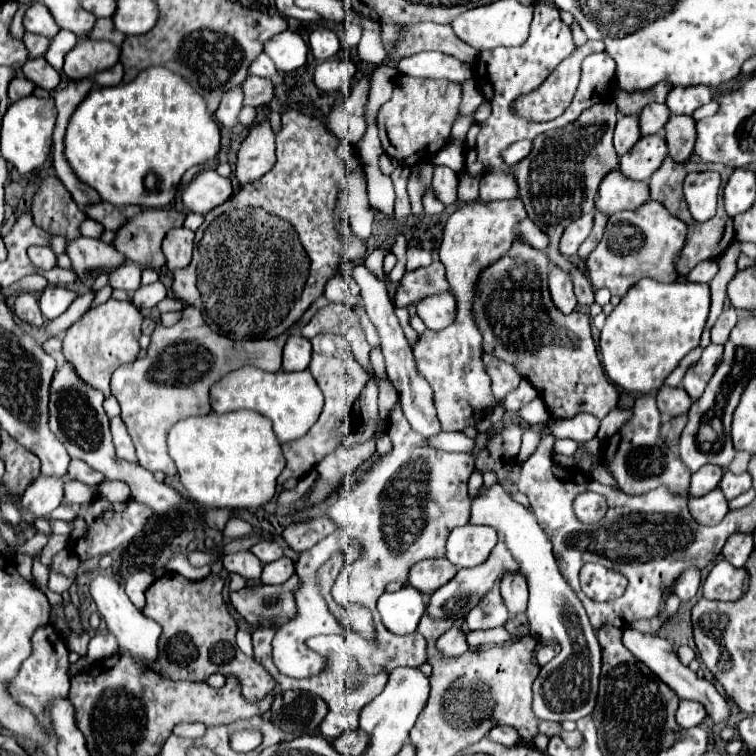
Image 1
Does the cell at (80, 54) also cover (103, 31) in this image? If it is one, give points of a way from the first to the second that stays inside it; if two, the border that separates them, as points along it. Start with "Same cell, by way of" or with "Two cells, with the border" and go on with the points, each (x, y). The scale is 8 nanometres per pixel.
Two cells, with the border (88, 38), (97, 41), (109, 41), (109, 43), (113, 43), (113, 45), (120, 46)

